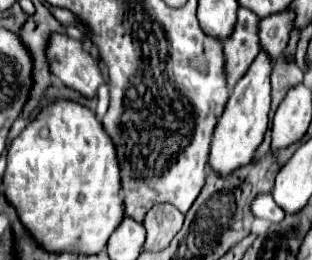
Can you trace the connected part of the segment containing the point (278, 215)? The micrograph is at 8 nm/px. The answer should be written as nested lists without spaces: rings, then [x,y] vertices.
[[[260,193],[250,207],[252,215],[258,219],[266,219],[272,223],[280,223],[284,219],[284,209],[280,209],[280,205],[276,205],[276,201],[272,199],[272,193]]]

